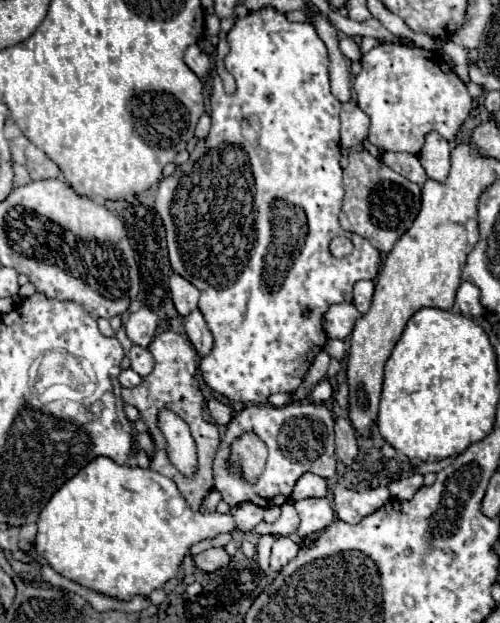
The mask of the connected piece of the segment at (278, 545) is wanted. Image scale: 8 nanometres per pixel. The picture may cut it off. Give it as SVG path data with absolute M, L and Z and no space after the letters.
M278 536L272 546L272 556L270 556L270 570L280 572L296 554L300 546L296 544L294 538L290 536Z

